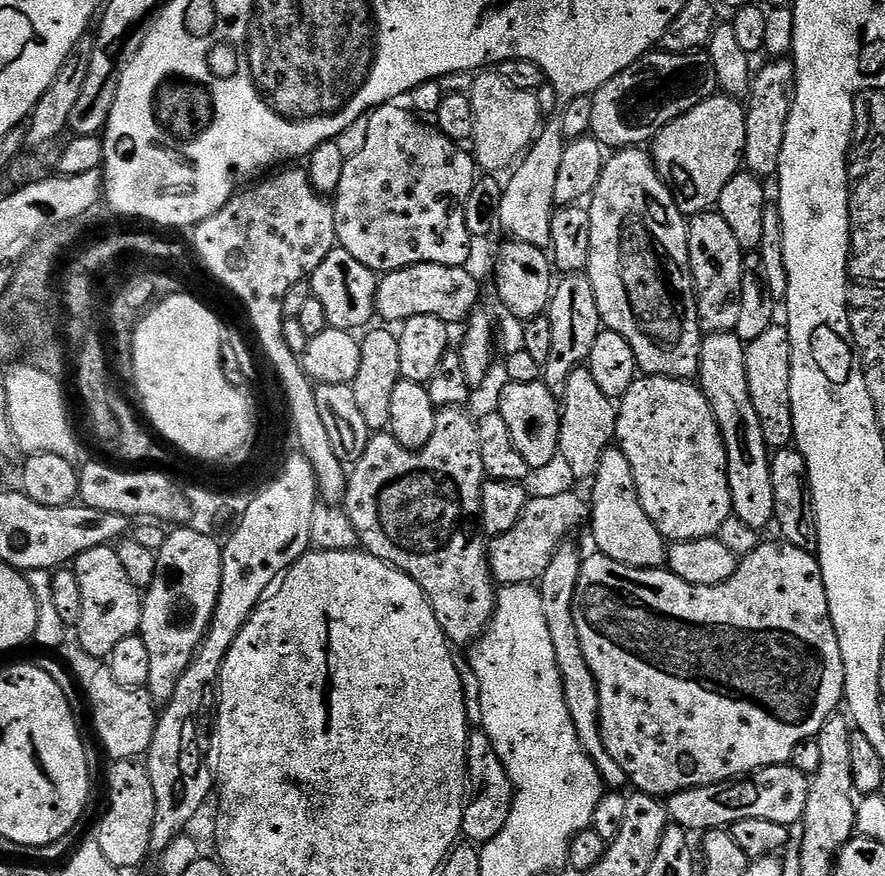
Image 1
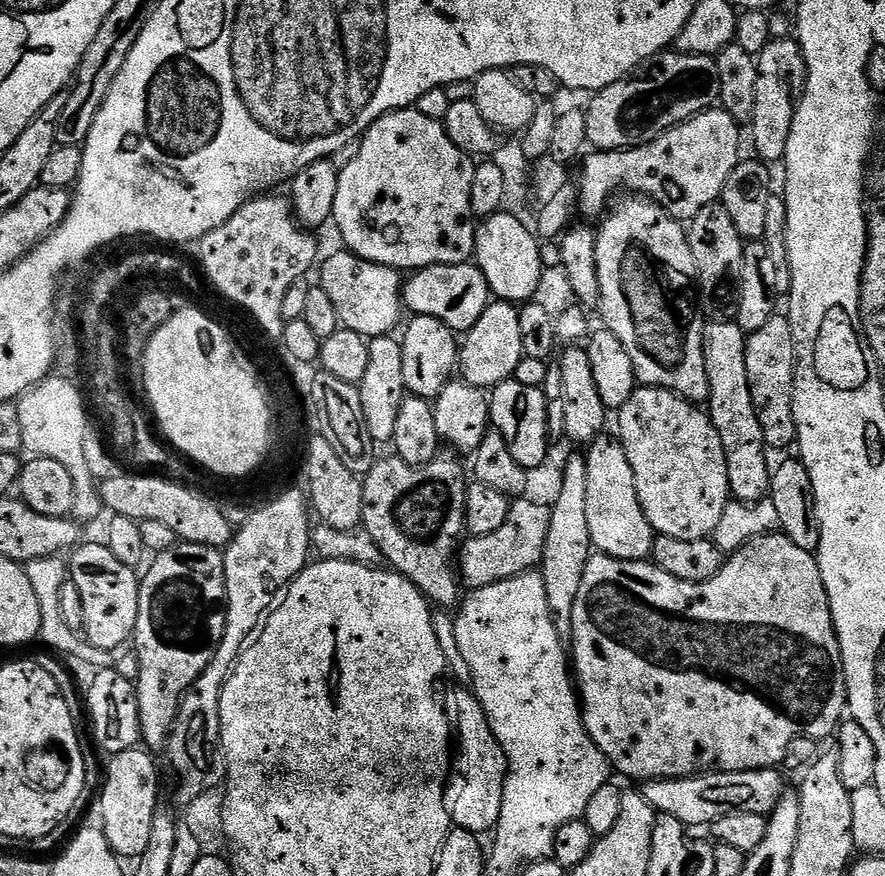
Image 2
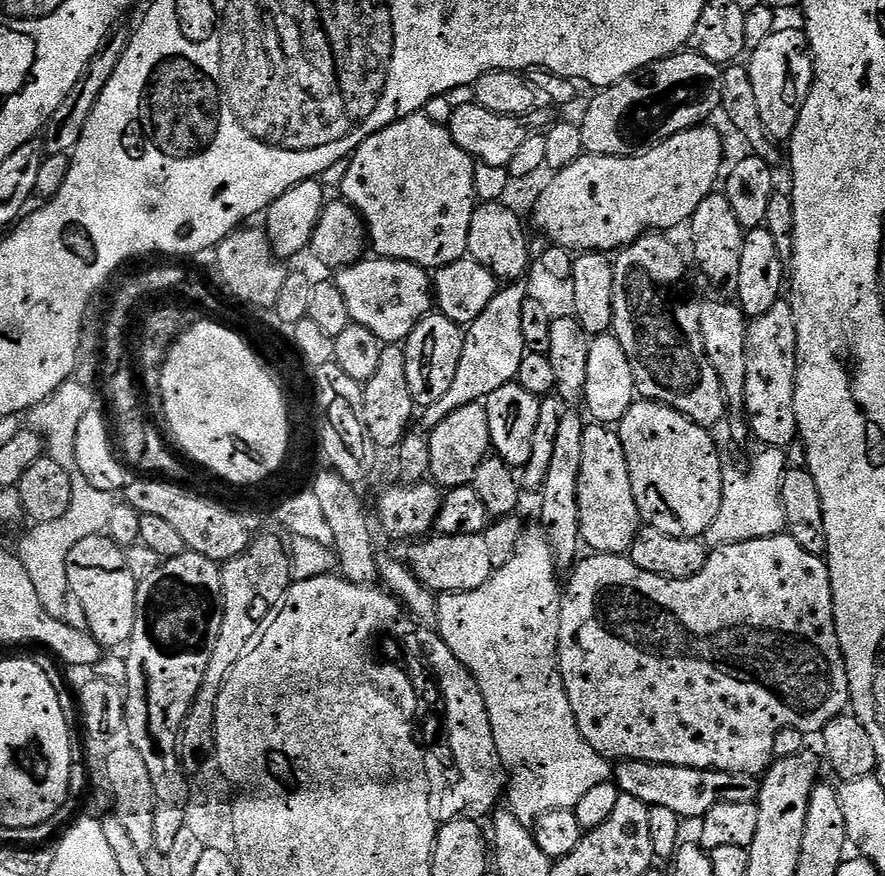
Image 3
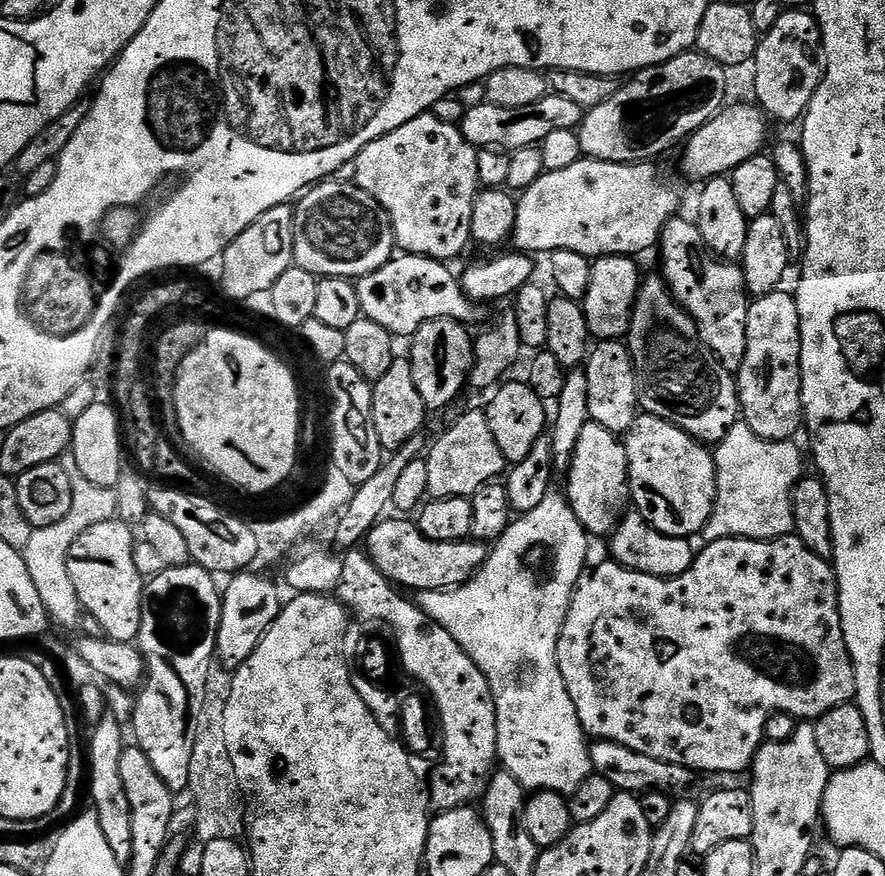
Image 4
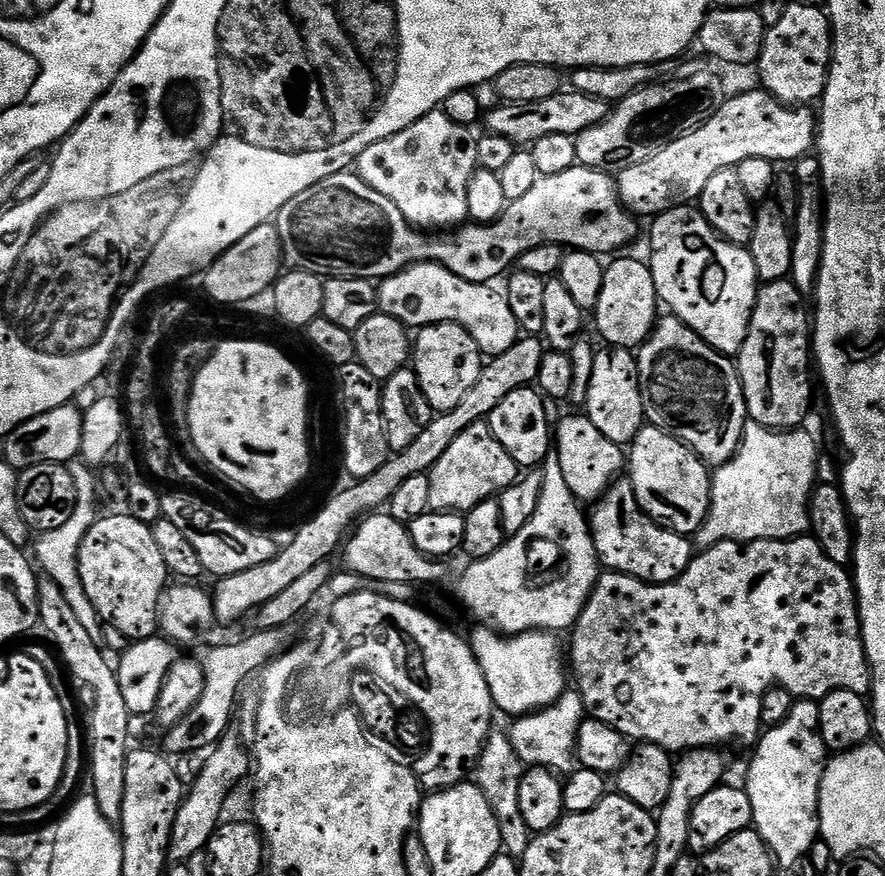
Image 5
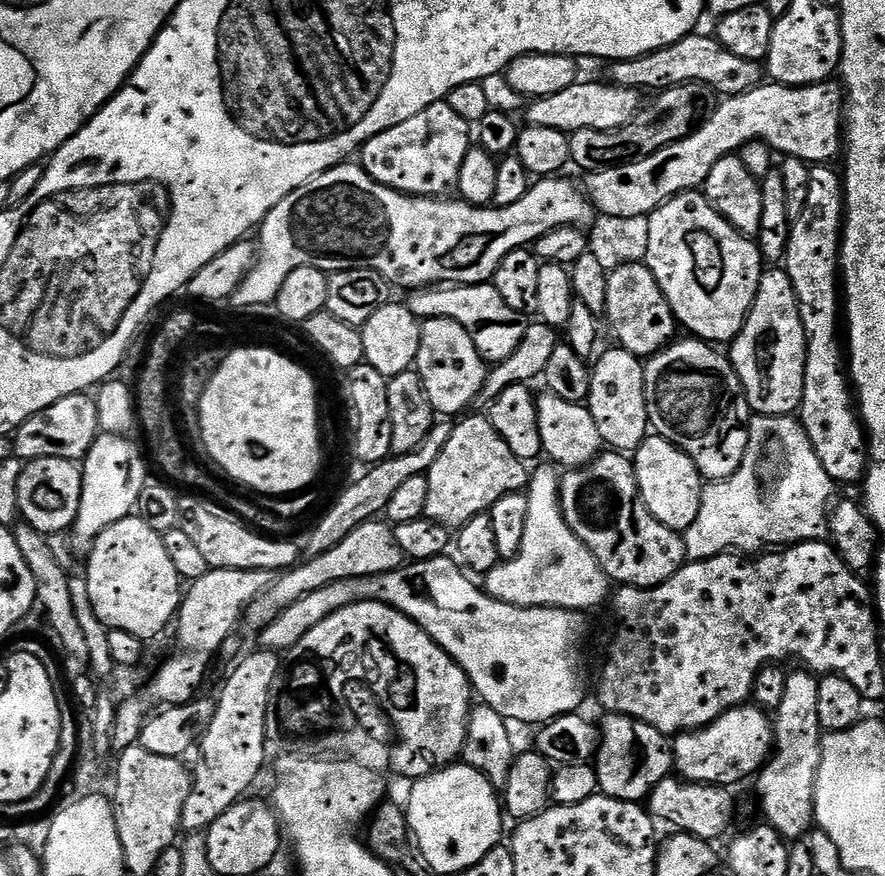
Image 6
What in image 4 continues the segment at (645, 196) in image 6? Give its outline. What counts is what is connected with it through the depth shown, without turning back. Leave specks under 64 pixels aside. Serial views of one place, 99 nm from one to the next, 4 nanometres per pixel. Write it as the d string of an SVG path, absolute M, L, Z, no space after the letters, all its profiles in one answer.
M749 104L721 108L718 115L688 137L682 151L684 172L690 179L707 182L718 176L728 176L739 164L746 162L746 158L761 155L765 151L764 139L768 136L769 121L759 107Z

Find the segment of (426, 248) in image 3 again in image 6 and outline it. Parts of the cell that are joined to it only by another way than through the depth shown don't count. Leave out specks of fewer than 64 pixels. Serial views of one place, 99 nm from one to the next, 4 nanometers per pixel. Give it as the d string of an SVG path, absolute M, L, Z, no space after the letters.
M446 102L431 104L422 114L414 114L398 126L386 130L377 136L371 136L358 153L359 163L379 184L393 188L395 192L404 192L407 196L427 196L429 198L448 198L456 192L458 176L462 174L462 162L466 162L468 149L473 147L474 132L469 124Z

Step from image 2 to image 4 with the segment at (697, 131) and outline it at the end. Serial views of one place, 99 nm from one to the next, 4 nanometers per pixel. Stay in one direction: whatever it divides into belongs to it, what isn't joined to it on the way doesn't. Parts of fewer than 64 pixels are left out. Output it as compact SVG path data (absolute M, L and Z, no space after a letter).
M582 158L574 162L574 166L566 166L566 170L554 170L545 172L534 182L534 186L523 189L516 206L516 221L514 230L510 237L510 244L515 251L525 254L537 254L536 252L545 252L551 254L556 251L573 251L575 254L587 256L589 258L599 258L601 256L630 256L636 258L640 252L651 247L659 245L660 233L663 232L668 221L677 215L680 208L680 192L656 169L657 165L652 162L643 164L615 164L614 162L602 162L601 160L590 160Z

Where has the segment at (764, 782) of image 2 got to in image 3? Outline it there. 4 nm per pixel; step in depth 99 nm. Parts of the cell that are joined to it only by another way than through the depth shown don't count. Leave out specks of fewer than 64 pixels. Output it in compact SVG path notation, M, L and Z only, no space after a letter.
M621 760L614 768L614 783L620 787L623 795L638 798L638 802L654 806L663 806L674 810L685 821L699 821L714 806L722 802L750 802L756 804L760 798L761 781L750 774L733 772L714 772L706 768L687 768L669 764L651 764L641 760Z

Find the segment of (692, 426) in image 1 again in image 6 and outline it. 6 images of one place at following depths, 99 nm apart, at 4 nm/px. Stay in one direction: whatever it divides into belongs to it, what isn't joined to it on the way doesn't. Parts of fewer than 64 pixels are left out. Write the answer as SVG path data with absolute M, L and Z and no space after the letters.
M649 434L645 436L634 453L636 481L642 502L662 526L683 533L694 526L694 518L698 518L698 506L702 506L702 490L705 481L694 462L679 448L666 438Z

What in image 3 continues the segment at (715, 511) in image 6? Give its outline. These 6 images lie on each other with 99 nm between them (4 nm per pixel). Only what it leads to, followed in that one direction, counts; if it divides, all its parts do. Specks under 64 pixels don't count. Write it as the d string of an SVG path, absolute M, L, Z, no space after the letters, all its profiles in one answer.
M761 447L759 451L753 454L752 461L745 468L725 467L722 506L718 506L718 518L710 522L702 537L709 549L758 538L770 538L785 531L786 510L782 510L785 453L779 448Z

